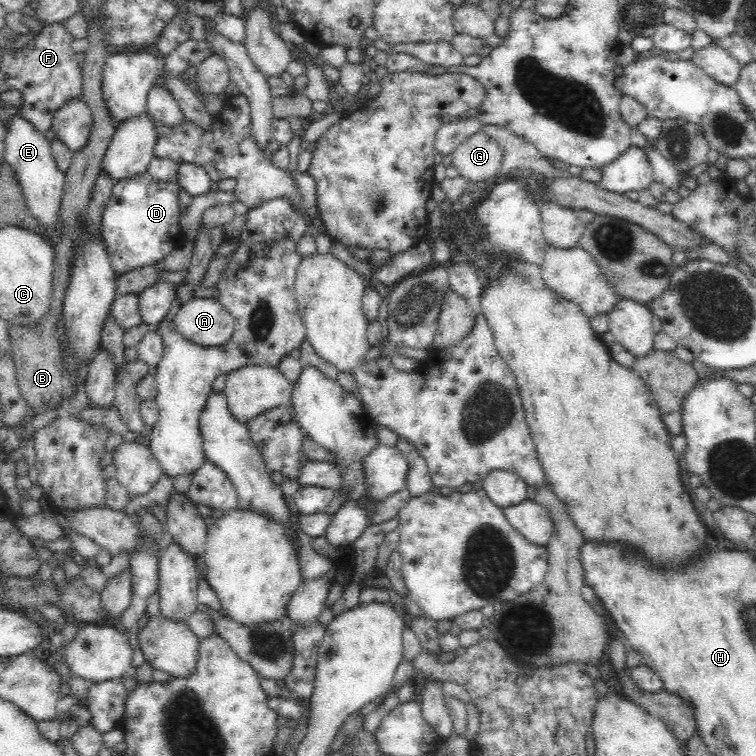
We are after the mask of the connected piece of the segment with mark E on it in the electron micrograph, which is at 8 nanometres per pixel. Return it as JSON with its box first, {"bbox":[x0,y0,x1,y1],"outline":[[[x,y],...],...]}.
{"bbox":[3,115,65,237],"outline":[[[12,115],[5,120],[5,151],[3,161],[17,173],[28,207],[45,230],[45,237],[54,230],[56,212],[61,210],[64,193],[65,174],[62,173],[51,153],[51,142],[34,124],[20,115]]]}

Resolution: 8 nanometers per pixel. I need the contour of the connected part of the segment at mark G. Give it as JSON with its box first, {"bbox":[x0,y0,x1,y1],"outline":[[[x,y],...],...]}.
{"bbox":[451,131,503,183],"outline":[[[484,131],[472,134],[451,152],[451,165],[471,183],[484,182],[496,176],[503,164],[502,146]]]}

